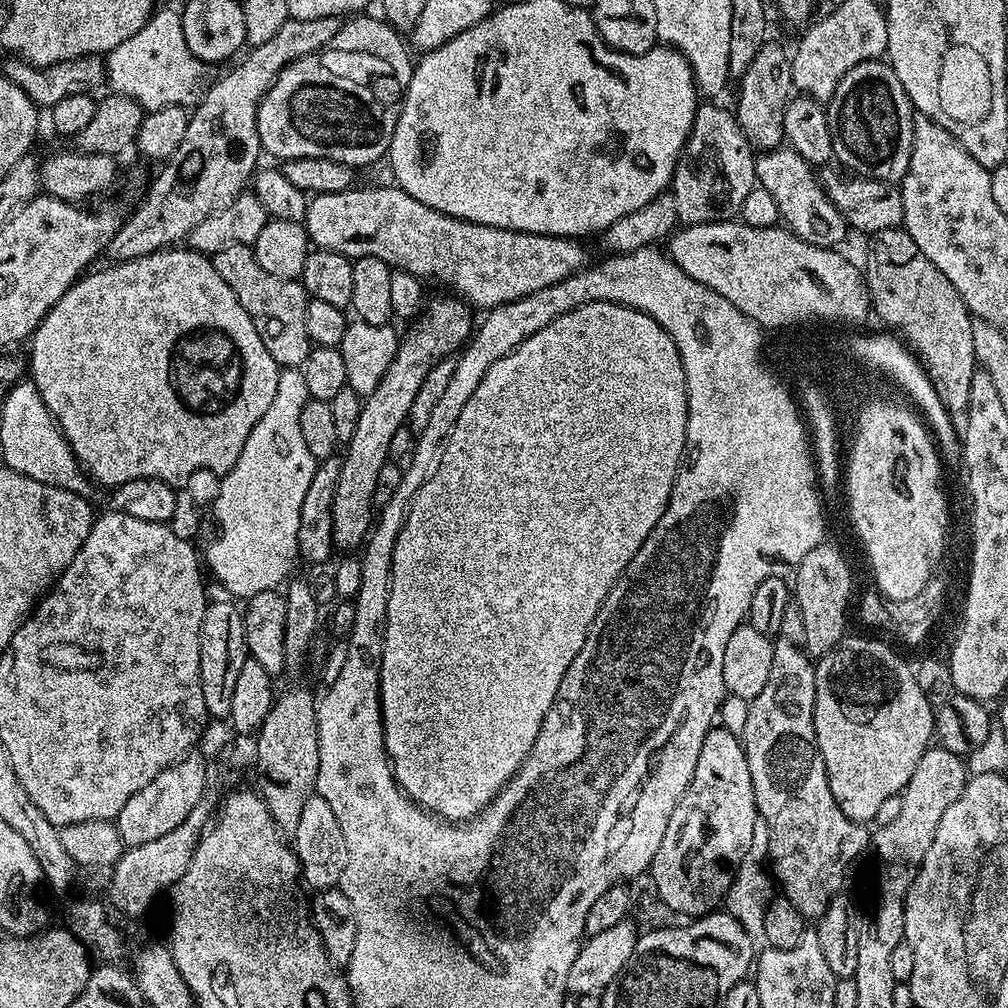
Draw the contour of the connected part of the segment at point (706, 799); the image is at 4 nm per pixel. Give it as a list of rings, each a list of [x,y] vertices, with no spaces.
[[[722,726],[713,727],[702,742],[702,750],[698,750],[698,766],[694,766],[694,778],[690,778],[687,792],[678,806],[674,806],[666,834],[662,834],[662,846],[658,846],[658,854],[652,859],[650,877],[658,884],[656,891],[669,913],[681,912],[684,915],[681,917],[695,918],[706,916],[721,907],[732,879],[736,876],[736,869],[743,865],[750,850],[757,818],[754,786],[741,737],[726,731]]]

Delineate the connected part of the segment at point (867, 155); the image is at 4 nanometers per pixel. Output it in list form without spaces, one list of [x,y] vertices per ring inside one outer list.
[[[877,58],[854,66],[854,70],[847,72],[842,82],[838,82],[838,90],[827,101],[826,113],[829,133],[833,138],[833,157],[837,161],[840,159],[852,171],[849,173],[860,178],[880,180],[884,184],[903,181],[912,153],[914,109],[912,100],[906,94],[902,82],[898,82],[898,74],[894,74],[891,64]]]

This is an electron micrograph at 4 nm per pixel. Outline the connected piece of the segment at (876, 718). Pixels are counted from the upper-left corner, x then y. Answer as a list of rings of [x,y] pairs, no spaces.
[[[845,635],[844,639],[815,661],[816,693],[814,694],[814,734],[816,748],[826,766],[830,794],[838,802],[842,814],[851,820],[875,821],[878,806],[886,798],[899,796],[910,782],[922,754],[934,740],[936,718],[934,706],[918,690],[912,673],[913,665],[907,664],[892,648],[880,640],[867,640],[864,636]]]

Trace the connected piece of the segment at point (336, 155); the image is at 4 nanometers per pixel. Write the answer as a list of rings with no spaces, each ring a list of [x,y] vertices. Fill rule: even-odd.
[[[360,14],[347,22],[341,23],[338,34],[334,34],[334,38],[330,38],[327,48],[321,48],[319,52],[298,58],[294,63],[287,64],[281,70],[280,77],[273,82],[272,89],[265,94],[264,101],[261,102],[256,111],[256,129],[260,135],[260,147],[267,155],[269,152],[272,156],[280,156],[279,159],[281,161],[301,160],[303,156],[330,158],[339,164],[359,166],[359,164],[372,164],[379,156],[381,159],[387,153],[394,134],[394,126],[400,117],[400,106],[404,99],[404,92],[408,88],[408,83],[412,77],[414,60],[408,57],[409,49],[406,47],[406,44],[406,49],[404,49],[404,44],[400,41],[403,40],[401,33],[397,32],[391,24],[380,18],[375,20],[372,16],[364,15],[368,14]]]

